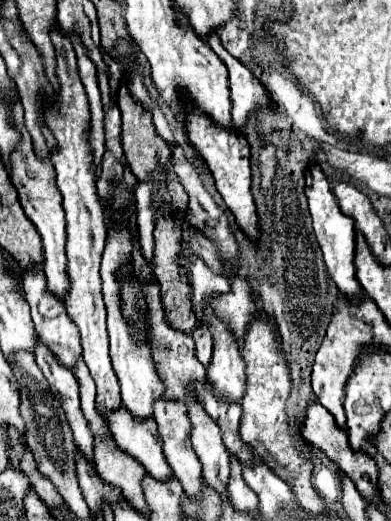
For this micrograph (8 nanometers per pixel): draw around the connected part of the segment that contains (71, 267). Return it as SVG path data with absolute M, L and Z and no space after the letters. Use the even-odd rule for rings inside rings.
M56 31L52 35L52 43L56 47L58 67L56 77L60 81L60 93L54 95L50 101L56 103L58 115L48 109L46 111L46 127L52 131L56 139L56 151L52 151L52 165L56 169L56 185L62 193L62 205L66 211L66 233L68 233L68 277L70 277L70 291L68 291L68 315L76 323L80 339L82 339L82 357L84 363L96 381L96 409L104 419L114 409L120 409L120 387L116 373L110 363L110 349L108 349L108 333L106 333L106 307L102 301L100 289L100 255L104 253L106 243L106 223L104 223L104 209L96 195L96 165L92 159L92 147L88 147L88 95L84 95L84 85L80 83L80 75L76 71L76 53L66 35Z

